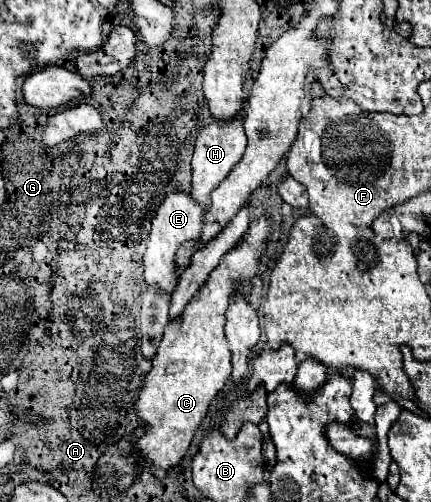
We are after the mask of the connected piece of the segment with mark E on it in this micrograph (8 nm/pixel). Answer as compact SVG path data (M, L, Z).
M169 193L161 207L155 213L151 233L149 233L149 243L147 251L143 255L143 277L149 287L153 287L157 293L173 293L179 283L179 265L175 263L175 253L183 243L195 241L197 245L201 243L201 227L203 227L203 207L199 207L189 195L185 193Z

